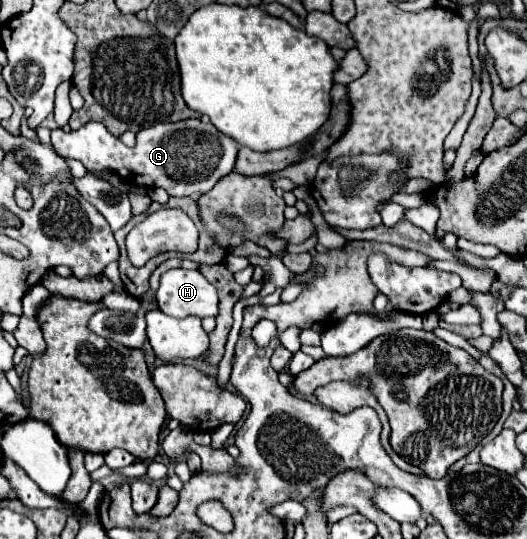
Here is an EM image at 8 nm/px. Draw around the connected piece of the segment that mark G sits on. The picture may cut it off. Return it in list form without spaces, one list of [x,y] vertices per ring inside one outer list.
[[[187,119],[187,121],[177,121],[177,123],[157,123],[147,129],[141,129],[137,133],[137,145],[133,149],[125,147],[115,135],[111,135],[103,123],[87,123],[81,129],[69,131],[69,133],[63,129],[53,129],[51,143],[59,155],[79,159],[87,171],[109,169],[127,183],[141,183],[145,187],[163,187],[173,197],[199,197],[199,195],[207,193],[223,175],[233,171],[235,157],[239,151],[239,145],[231,137],[223,135],[215,125],[203,123],[201,119]]]

